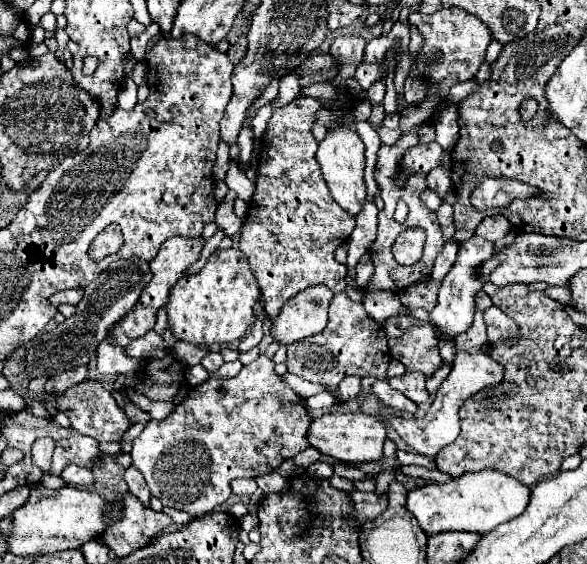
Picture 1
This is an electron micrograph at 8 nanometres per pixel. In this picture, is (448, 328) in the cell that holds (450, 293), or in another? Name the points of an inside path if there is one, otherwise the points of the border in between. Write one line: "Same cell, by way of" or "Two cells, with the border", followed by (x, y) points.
Same cell, by way of (455, 322)

